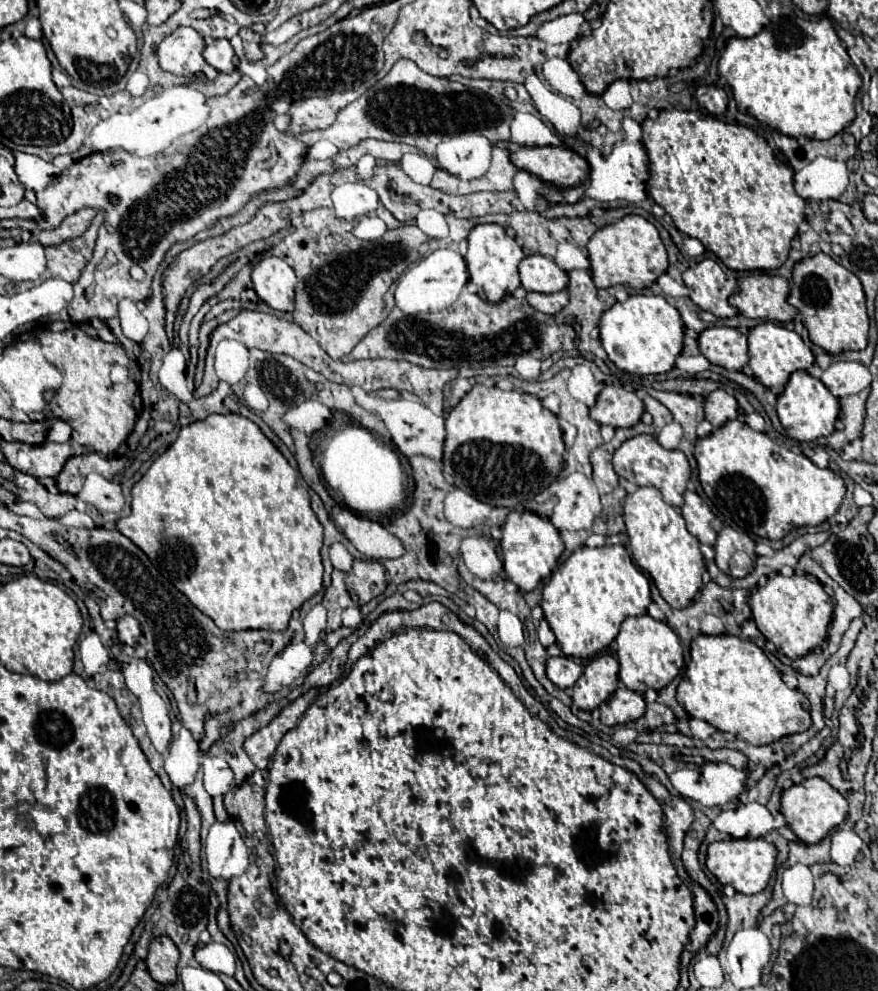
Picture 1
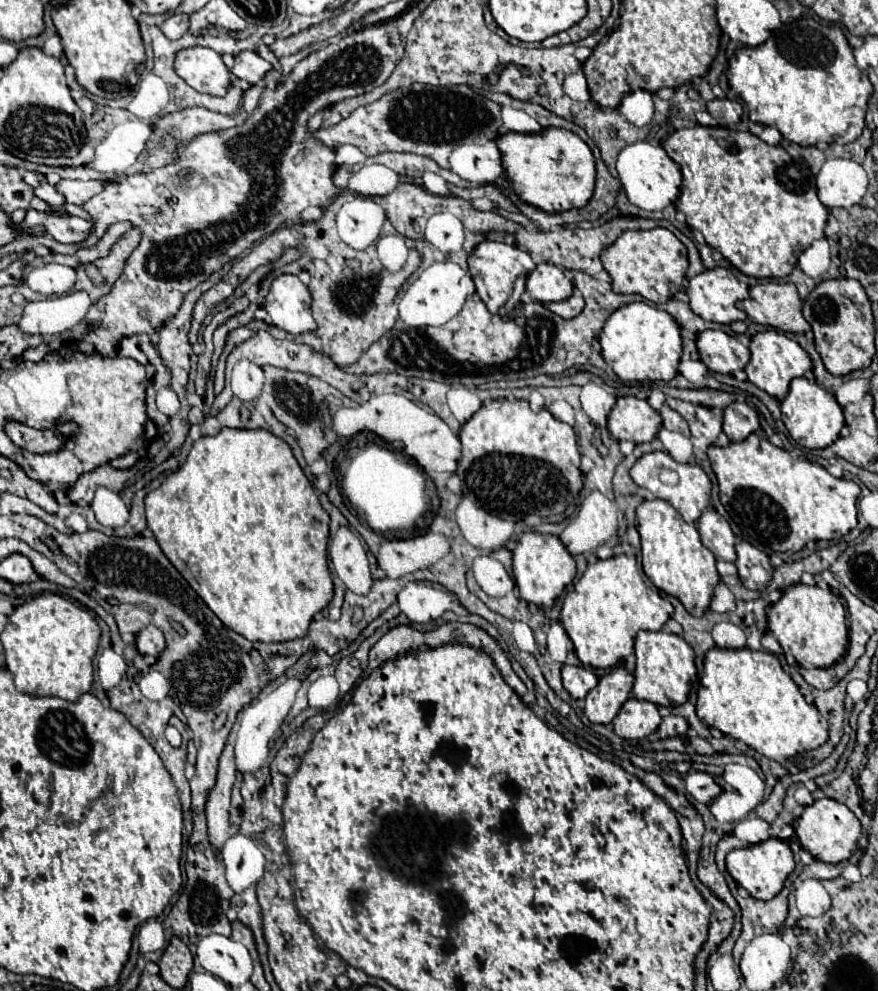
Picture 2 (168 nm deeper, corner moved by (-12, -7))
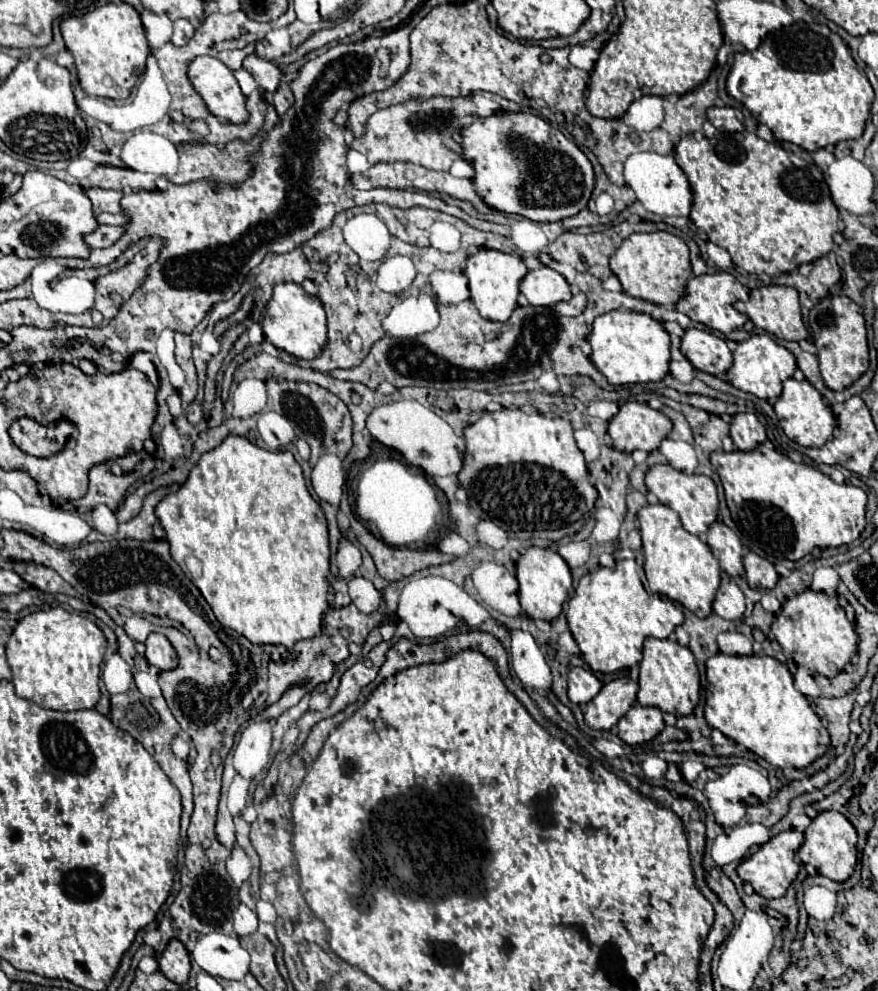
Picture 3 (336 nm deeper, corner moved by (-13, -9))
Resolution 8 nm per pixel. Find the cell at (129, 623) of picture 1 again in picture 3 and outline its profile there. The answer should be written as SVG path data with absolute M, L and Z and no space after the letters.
M150 634L146 640L146 660L160 668L162 672L166 670L174 670L174 666L178 666L178 654L172 648L172 644L168 642L166 636L162 634Z

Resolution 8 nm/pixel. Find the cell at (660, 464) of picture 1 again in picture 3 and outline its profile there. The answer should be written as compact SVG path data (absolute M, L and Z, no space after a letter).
M654 464L646 474L646 486L650 492L654 492L658 496L658 500L662 504L666 504L678 512L682 526L690 534L704 536L706 530L710 528L710 524L718 520L718 492L716 492L714 480L708 476L700 476L700 474L688 476L684 472L674 470L668 464Z

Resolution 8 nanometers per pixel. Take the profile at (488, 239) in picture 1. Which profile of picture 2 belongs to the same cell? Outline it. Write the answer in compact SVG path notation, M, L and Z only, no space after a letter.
M497 240L479 242L469 256L469 272L477 286L477 294L481 296L481 300L487 304L487 308L493 314L499 314L501 308L507 304L507 300L511 298L515 290L517 278L527 278L527 274L533 272L533 268L535 268L535 262L531 260L529 252L519 250L513 244L505 244Z

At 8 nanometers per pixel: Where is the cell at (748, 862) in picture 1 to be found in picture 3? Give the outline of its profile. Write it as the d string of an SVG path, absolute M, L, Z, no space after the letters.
M788 830L788 832L780 832L774 838L770 838L766 844L760 846L760 850L756 854L752 854L750 858L746 858L744 862L740 862L738 866L738 876L752 884L754 892L764 896L764 898L780 898L782 894L786 894L788 886L796 880L798 876L798 862L796 862L796 852L804 842L804 834L796 832L796 830Z

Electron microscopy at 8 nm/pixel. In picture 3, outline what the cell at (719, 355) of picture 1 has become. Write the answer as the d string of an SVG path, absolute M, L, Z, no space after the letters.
M686 330L680 342L680 350L700 372L722 374L732 366L732 352L728 350L726 342L708 330Z

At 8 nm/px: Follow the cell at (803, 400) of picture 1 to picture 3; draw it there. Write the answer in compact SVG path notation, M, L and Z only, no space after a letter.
M788 378L786 382L782 382L782 394L774 404L774 412L776 412L776 418L778 418L784 434L802 446L818 448L818 446L826 444L832 438L832 432L836 428L836 418L832 414L830 406L824 402L820 392L806 380L798 382L794 378Z

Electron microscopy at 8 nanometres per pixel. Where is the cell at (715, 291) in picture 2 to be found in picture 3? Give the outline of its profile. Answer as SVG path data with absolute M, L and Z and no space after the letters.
M716 272L716 274L702 274L702 276L694 276L688 282L688 290L686 296L680 298L680 302L676 304L676 310L686 314L690 320L704 324L710 330L720 330L722 334L730 334L732 330L738 330L744 326L744 322L748 320L746 314L738 312L734 308L734 302L746 302L750 297L750 290L746 286L742 286L732 274L728 272Z

